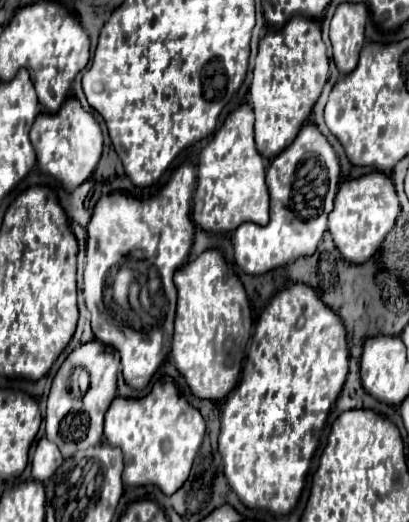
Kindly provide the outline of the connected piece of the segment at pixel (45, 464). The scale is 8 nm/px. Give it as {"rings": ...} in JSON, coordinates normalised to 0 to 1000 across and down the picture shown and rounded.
{"rings":[[[100,837],[81,872],[81,918],[115,921],[149,887],[154,887],[154,872],[144,856],[125,849],[115,837]]]}

